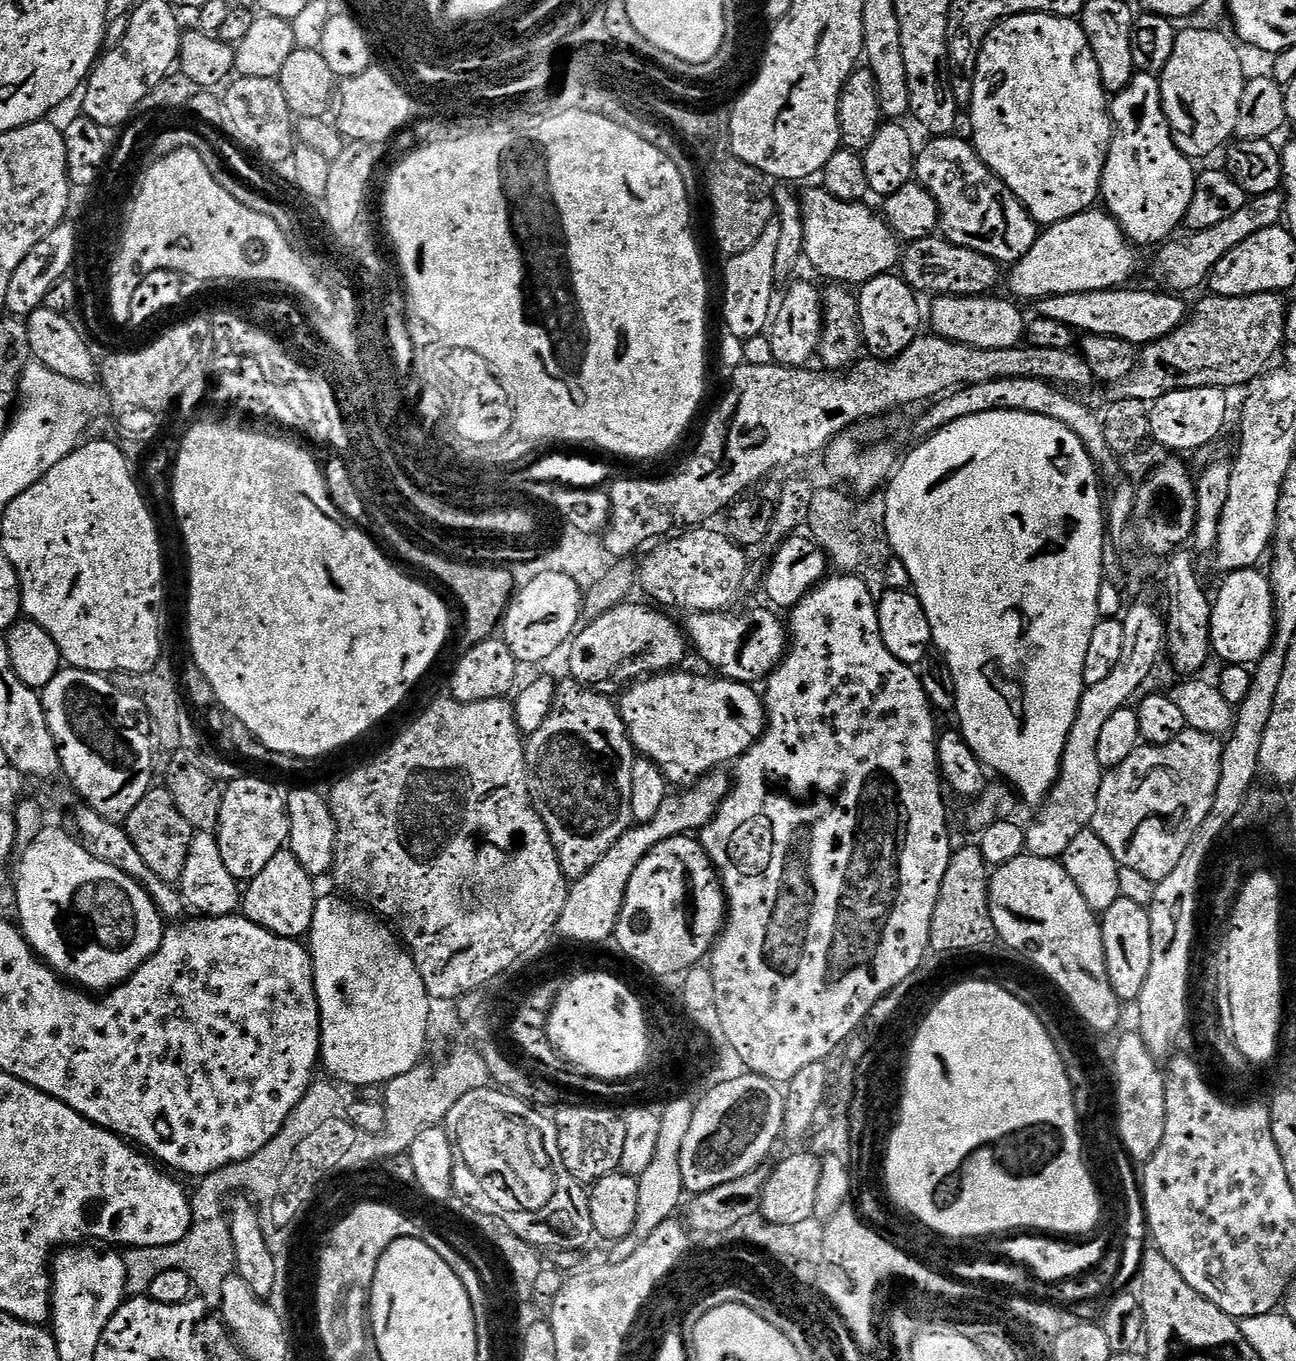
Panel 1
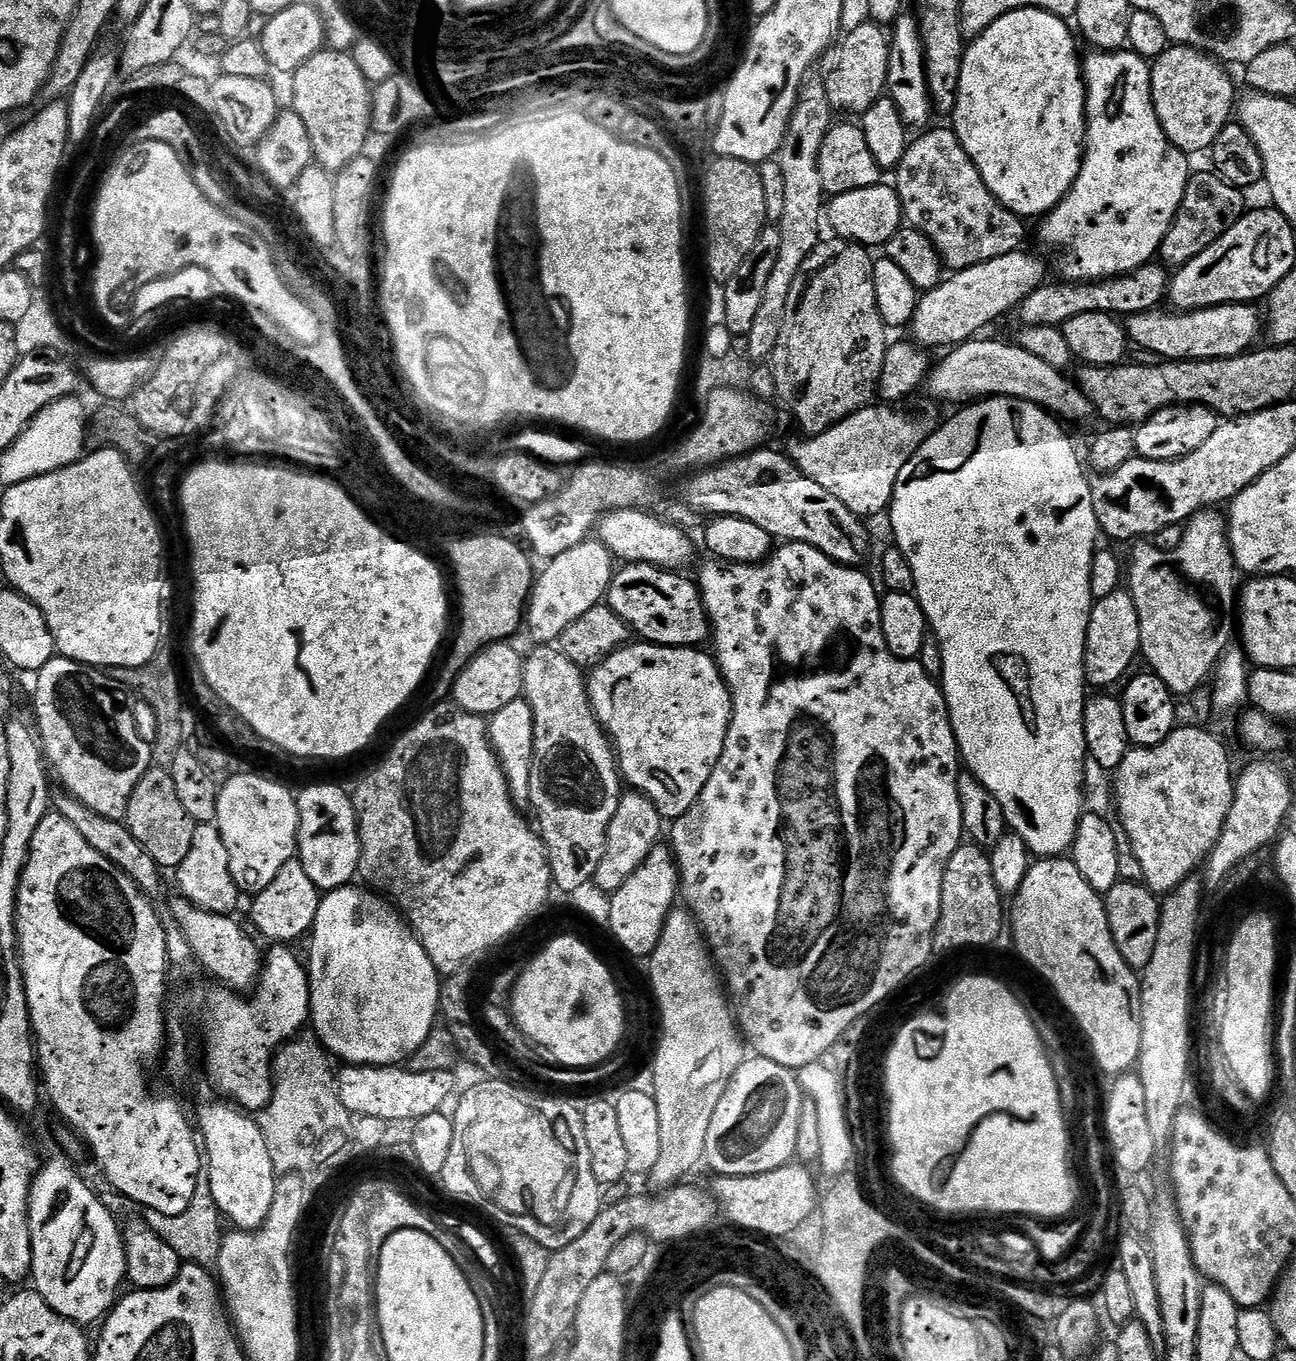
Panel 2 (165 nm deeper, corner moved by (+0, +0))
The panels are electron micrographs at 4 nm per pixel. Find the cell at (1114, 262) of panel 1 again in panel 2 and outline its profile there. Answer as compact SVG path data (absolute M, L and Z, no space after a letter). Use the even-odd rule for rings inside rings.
M1024 251L1002 254L1002 258L953 271L947 278L941 279L937 288L923 293L917 299L916 312L912 315L911 339L928 350L948 350L983 333L980 331L987 324L994 323L1011 308L1012 311L1017 309L1022 301L1046 280L1043 262Z

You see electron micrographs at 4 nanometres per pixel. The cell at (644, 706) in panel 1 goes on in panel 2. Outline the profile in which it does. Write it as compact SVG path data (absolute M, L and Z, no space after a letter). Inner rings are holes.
M629 642L595 665L586 676L592 713L612 742L623 783L650 798L668 822L686 814L698 794L702 794L702 786L710 782L710 774L714 766L718 766L718 758L722 758L722 746L732 717L732 695L728 693L720 668L707 651L700 651L704 650Z

